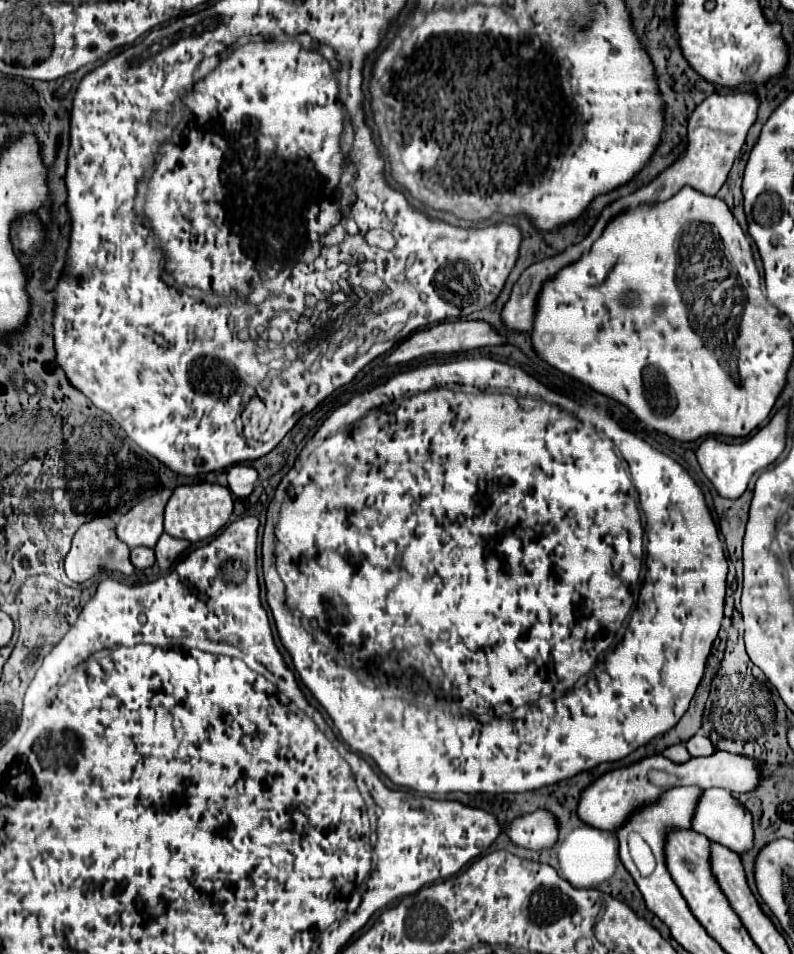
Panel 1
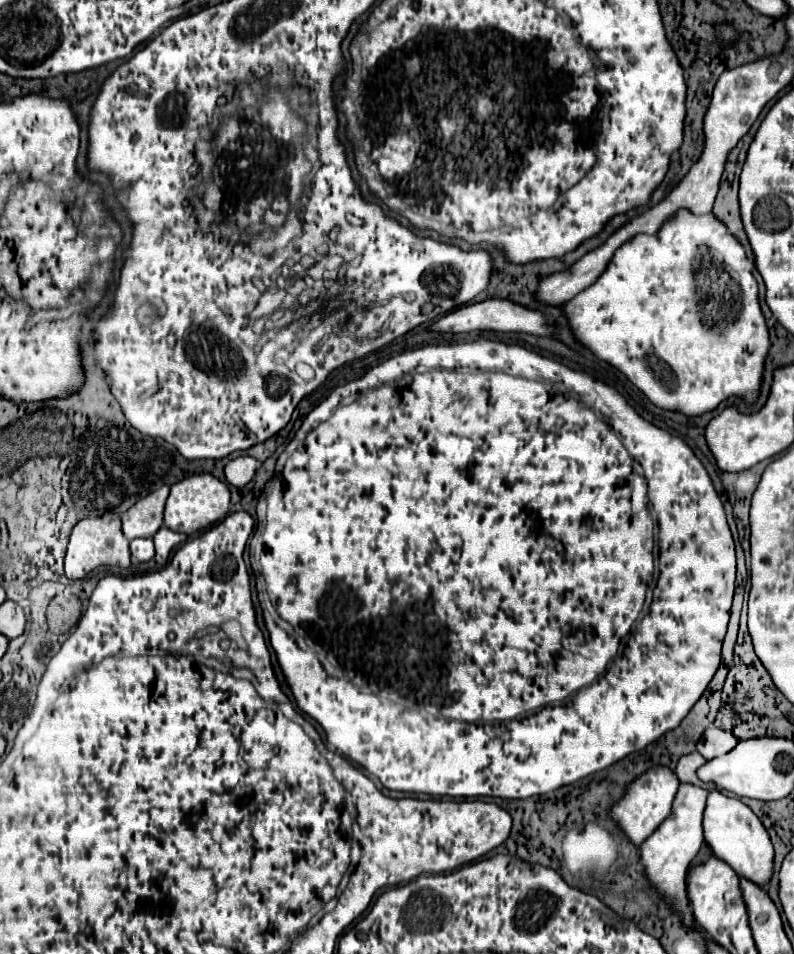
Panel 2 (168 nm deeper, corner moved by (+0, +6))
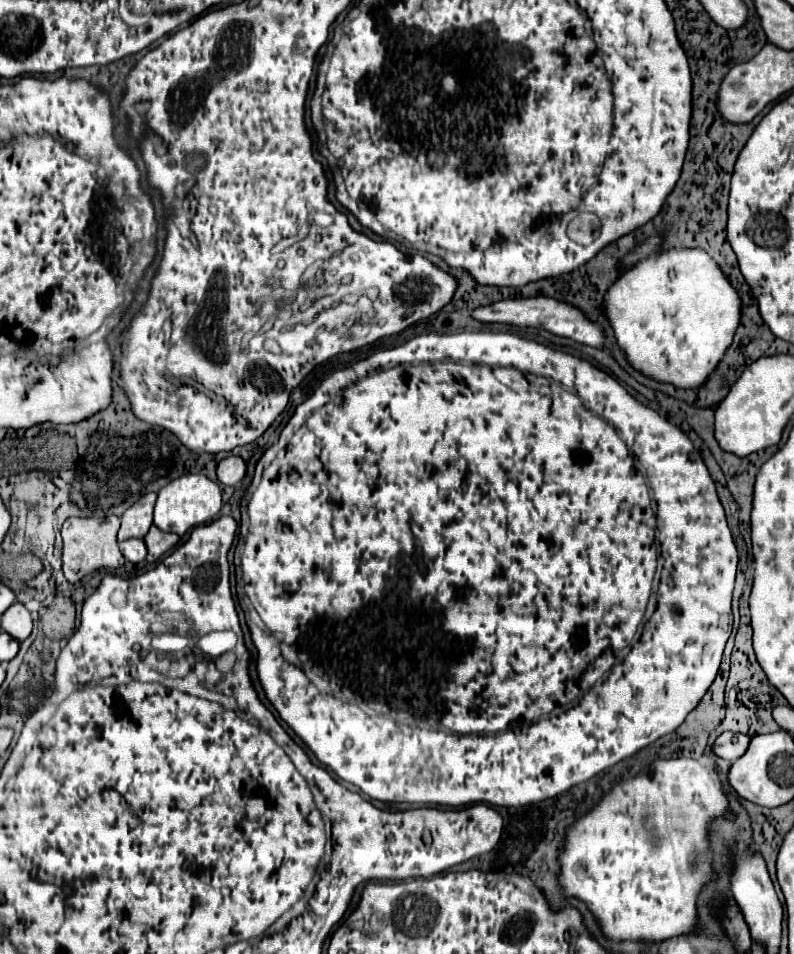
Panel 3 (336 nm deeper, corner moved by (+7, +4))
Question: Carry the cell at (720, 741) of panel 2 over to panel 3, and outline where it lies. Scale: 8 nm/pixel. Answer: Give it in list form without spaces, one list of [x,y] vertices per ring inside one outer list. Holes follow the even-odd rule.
[[[722,732],[714,746],[712,746],[712,752],[724,760],[730,760],[734,762],[736,758],[740,758],[744,754],[744,750],[748,748],[748,742],[750,738],[746,734],[736,734],[736,732]]]

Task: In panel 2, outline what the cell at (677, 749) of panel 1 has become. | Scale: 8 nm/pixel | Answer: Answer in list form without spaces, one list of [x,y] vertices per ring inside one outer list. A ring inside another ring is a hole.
[[[693,752],[693,754],[687,754],[683,756],[679,762],[677,762],[677,778],[681,784],[693,784],[693,786],[701,786],[705,790],[715,790],[715,784],[705,784],[697,778],[697,770],[699,766],[703,766],[707,760],[699,754],[699,752]]]

